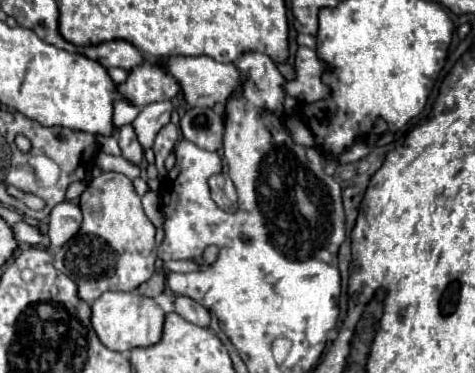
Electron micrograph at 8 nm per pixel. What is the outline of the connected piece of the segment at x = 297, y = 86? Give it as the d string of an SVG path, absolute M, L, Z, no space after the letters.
M300 47L296 51L296 61L294 61L296 77L284 81L286 95L298 99L300 103L312 103L328 97L330 89L320 81L322 71L324 71L324 63L318 61L316 51L308 47Z

